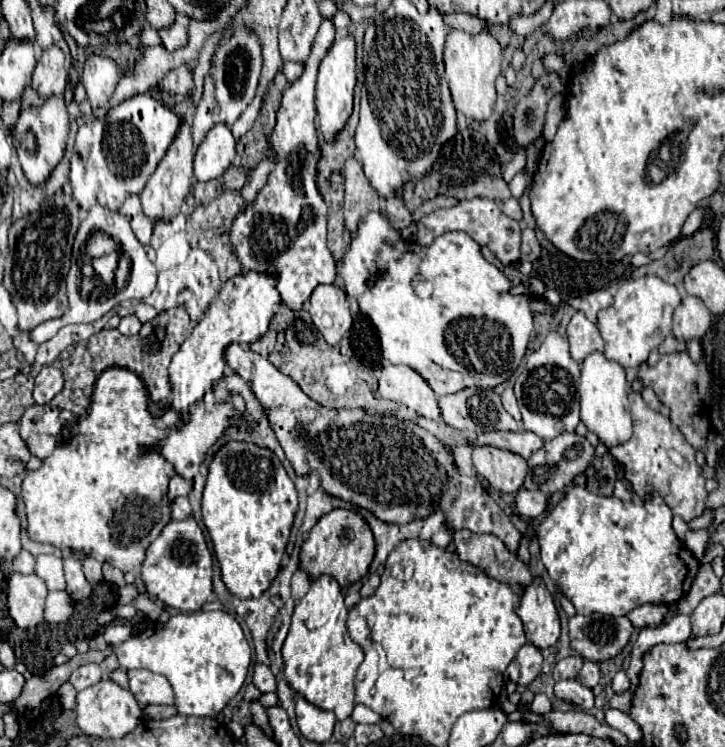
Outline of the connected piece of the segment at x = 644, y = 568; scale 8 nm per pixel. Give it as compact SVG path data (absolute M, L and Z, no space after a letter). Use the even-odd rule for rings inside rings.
M571 486L537 530L541 562L579 614L623 616L647 602L669 606L689 592L699 572L699 560L675 536L671 518L659 496L637 506Z

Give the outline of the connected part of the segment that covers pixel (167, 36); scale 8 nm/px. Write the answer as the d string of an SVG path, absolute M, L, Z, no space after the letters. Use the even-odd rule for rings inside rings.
M173 24L171 28L159 32L159 36L163 38L163 46L171 52L171 50L179 50L187 44L187 28L181 24Z

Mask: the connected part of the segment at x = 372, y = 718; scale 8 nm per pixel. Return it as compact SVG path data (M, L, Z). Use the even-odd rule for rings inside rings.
M357 704L351 712L351 720L357 722L357 724L379 724L381 716L377 712L373 712L371 708L367 708L363 704Z

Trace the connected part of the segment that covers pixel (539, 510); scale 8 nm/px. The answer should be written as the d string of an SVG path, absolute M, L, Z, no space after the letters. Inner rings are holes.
M521 488L515 496L515 506L517 506L517 512L525 518L537 518L545 512L547 508L547 502L549 502L549 496L539 492L539 490L527 490L527 488Z

